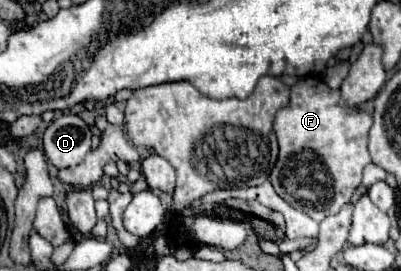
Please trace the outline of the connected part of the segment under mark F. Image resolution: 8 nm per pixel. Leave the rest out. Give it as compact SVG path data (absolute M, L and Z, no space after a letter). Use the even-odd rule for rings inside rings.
M319 76L299 78L291 88L289 106L275 116L279 160L269 180L277 194L317 222L337 214L361 184L363 168L371 162L367 152L371 124L369 114L339 106L339 92L331 90Z

